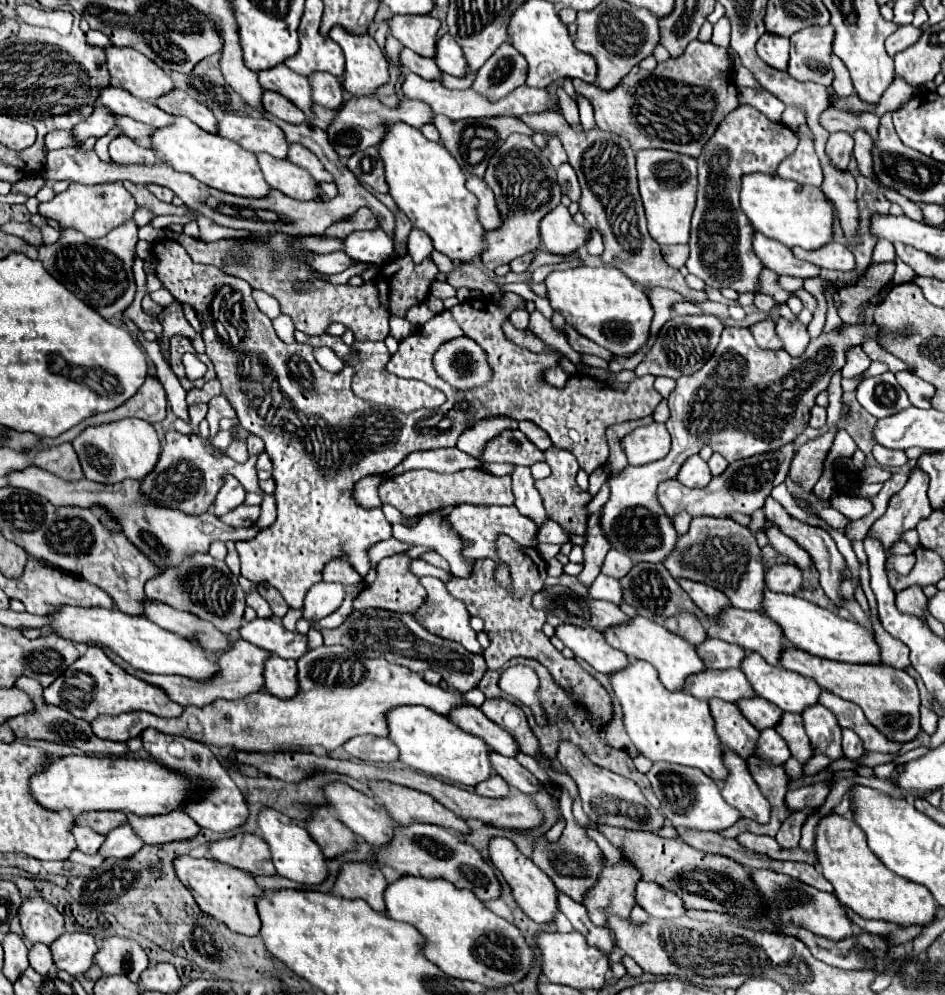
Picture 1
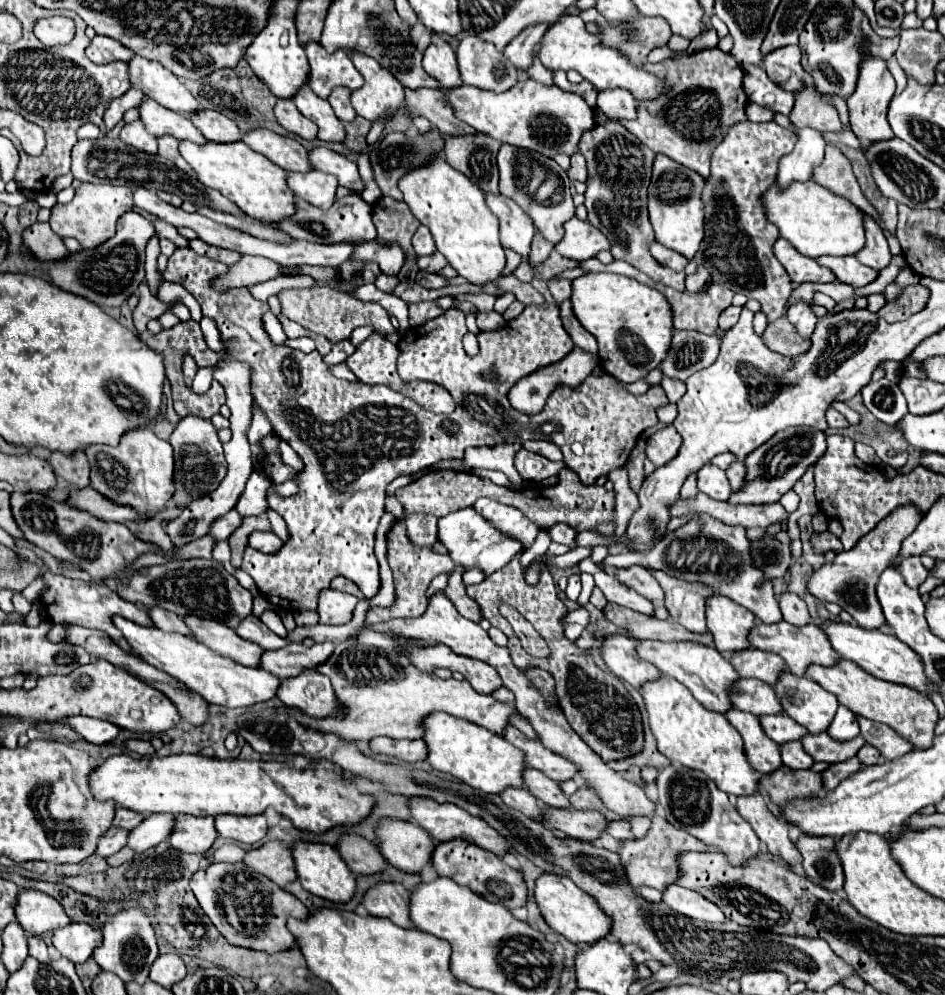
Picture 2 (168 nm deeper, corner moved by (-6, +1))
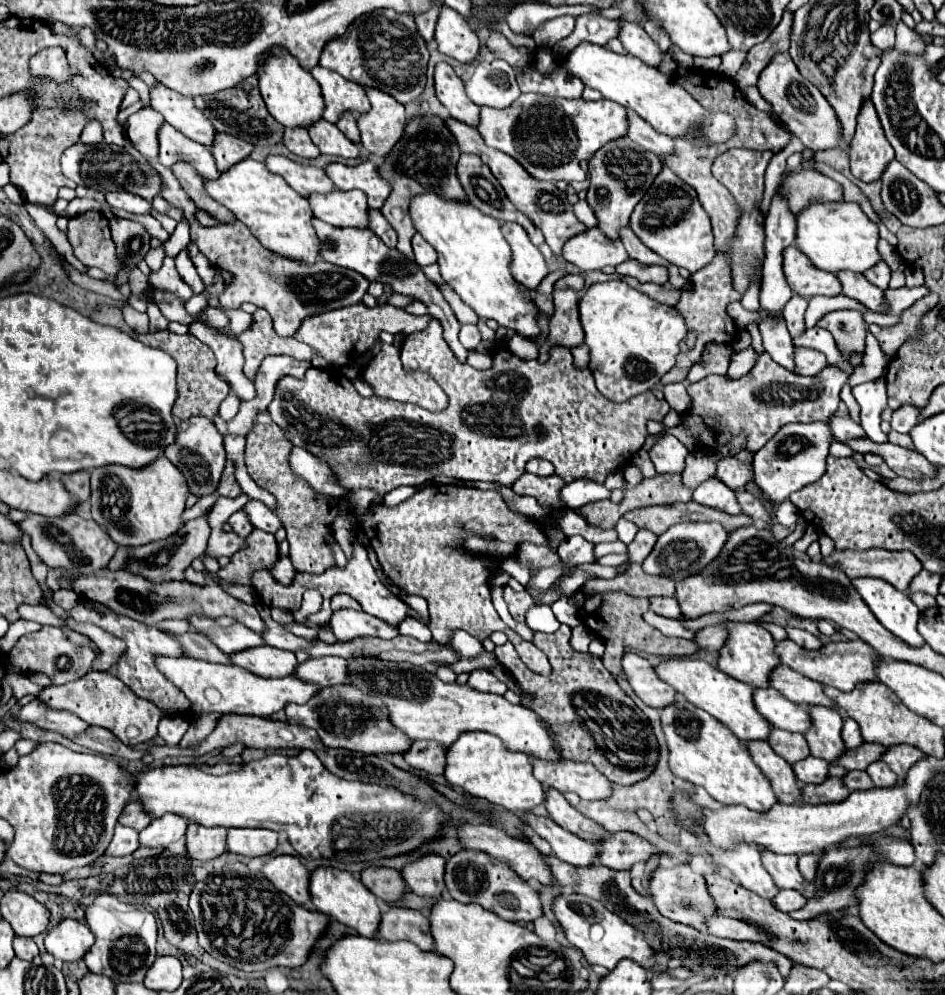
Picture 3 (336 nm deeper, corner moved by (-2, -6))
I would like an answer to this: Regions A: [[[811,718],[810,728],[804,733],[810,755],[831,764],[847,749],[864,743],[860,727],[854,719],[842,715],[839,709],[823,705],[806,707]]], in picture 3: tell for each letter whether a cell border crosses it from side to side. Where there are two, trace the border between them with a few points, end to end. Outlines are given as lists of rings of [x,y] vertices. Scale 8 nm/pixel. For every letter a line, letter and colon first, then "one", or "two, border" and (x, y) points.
A: two, border (844, 716), (842, 718), (840, 736), (841, 741), (847, 748)

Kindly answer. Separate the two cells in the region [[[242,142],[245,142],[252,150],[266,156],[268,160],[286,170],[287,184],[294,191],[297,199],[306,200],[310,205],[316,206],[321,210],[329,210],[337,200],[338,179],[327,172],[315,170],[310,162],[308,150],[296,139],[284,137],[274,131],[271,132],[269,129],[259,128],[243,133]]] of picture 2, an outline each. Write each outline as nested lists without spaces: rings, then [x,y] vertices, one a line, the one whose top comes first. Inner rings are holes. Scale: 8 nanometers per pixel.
[[[259,128],[243,133],[242,142],[245,142],[252,150],[266,156],[287,173],[305,174],[314,170],[308,150],[296,139],[284,137],[269,129]]]
[[[315,169],[305,174],[288,172],[287,184],[294,191],[297,199],[306,200],[310,205],[321,210],[329,210],[337,200],[338,179],[327,172]]]

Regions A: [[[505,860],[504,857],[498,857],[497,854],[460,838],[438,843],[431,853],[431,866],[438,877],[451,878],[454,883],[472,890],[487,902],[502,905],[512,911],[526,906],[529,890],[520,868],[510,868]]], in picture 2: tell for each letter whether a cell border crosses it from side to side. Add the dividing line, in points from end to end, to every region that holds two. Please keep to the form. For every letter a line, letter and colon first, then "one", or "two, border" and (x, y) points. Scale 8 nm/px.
A: one

